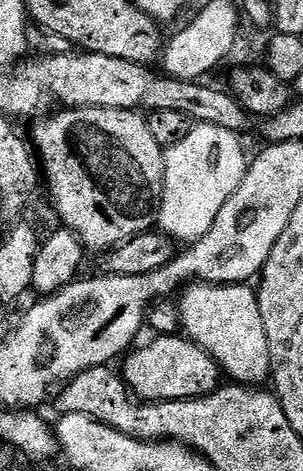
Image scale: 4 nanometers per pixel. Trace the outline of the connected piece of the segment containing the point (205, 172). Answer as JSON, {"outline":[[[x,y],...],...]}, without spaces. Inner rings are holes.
{"outline":[[[196,124],[189,135],[166,150],[163,158],[163,200],[157,225],[179,243],[200,241],[213,227],[221,207],[237,191],[247,173],[249,157],[243,154],[240,134],[216,125]]]}

